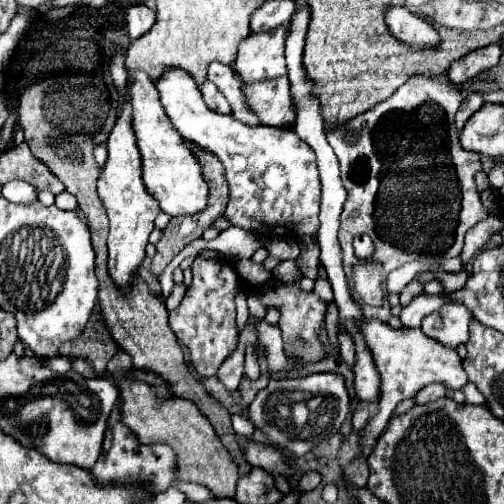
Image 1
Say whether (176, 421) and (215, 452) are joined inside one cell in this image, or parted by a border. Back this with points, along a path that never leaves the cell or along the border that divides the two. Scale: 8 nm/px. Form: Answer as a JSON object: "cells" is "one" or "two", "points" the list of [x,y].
{"cells":"one","points":[[194,441]]}

